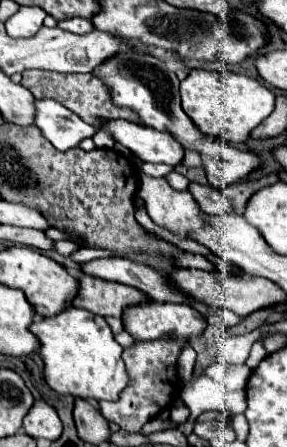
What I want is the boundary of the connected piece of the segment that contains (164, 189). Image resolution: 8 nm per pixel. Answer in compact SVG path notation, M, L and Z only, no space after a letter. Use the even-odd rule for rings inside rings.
M142 172L139 181L137 195L146 201L146 211L154 223L180 237L188 237L188 231L202 227L202 211L190 191L174 191L166 179L156 179Z

